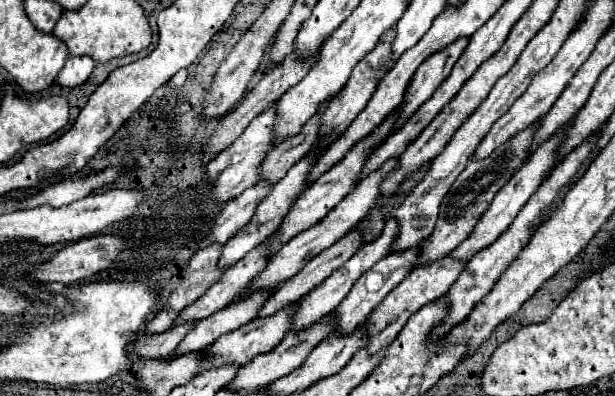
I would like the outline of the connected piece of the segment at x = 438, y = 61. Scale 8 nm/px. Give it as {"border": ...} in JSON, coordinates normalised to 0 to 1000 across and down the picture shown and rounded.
{"border":[[[764,98],[735,104],[735,114],[728,114],[728,124],[715,124],[715,134],[706,134],[676,174],[670,210],[657,245],[657,285],[650,285],[650,306],[644,306],[644,321],[650,321],[660,306],[660,295],[667,295],[702,240],[702,230],[709,230],[715,205],[722,205],[728,194],[728,184],[735,179],[748,134],[758,124],[761,104]]]}

